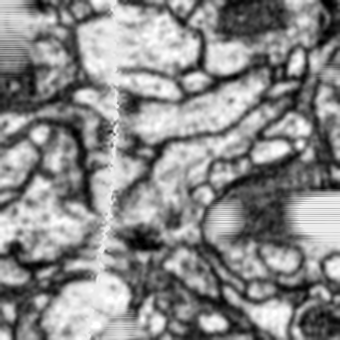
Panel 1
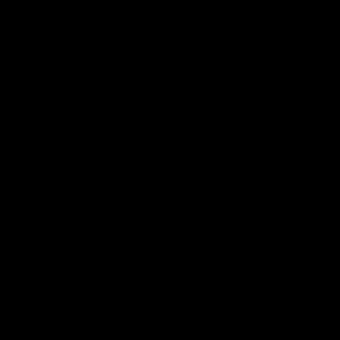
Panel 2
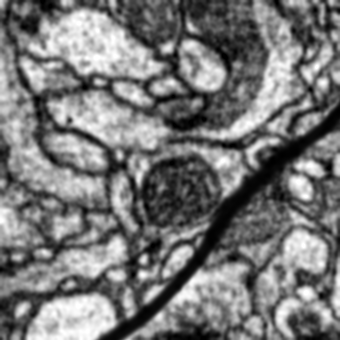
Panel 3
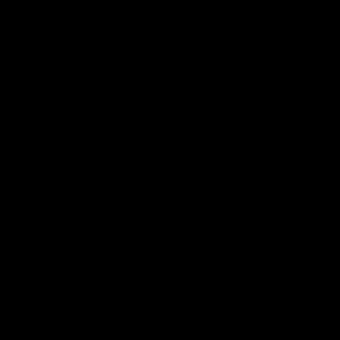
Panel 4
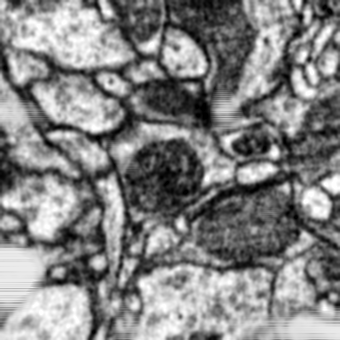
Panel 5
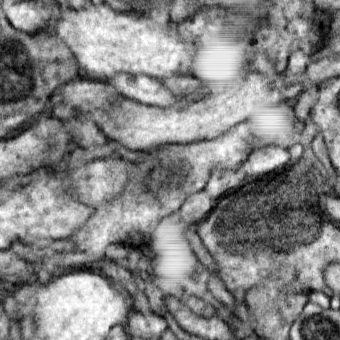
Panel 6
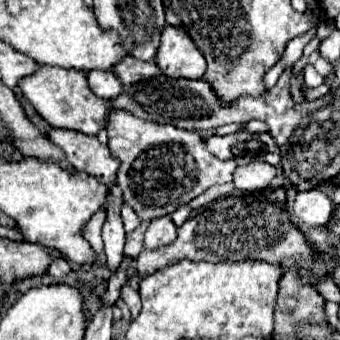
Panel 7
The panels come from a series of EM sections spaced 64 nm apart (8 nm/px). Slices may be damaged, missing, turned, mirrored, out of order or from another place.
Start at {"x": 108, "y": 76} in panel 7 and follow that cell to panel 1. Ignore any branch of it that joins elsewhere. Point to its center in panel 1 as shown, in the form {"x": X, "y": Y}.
{"x": 142, "y": 85}

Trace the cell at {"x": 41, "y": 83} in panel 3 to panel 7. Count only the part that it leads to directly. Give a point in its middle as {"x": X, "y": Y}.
{"x": 11, "y": 65}

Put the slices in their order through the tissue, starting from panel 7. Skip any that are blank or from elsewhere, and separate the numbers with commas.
7, 5, 3, 6, 1

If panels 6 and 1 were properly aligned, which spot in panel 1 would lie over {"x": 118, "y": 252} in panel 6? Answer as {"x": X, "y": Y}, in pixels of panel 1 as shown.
{"x": 117, "y": 245}

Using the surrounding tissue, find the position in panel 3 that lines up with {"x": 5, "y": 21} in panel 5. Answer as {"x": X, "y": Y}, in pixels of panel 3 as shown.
{"x": 12, "y": 27}

